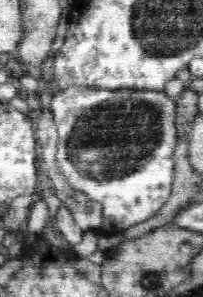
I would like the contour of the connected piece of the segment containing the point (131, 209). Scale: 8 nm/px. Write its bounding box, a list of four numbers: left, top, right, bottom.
[50,87,177,236]

